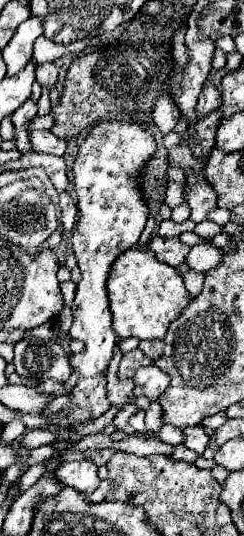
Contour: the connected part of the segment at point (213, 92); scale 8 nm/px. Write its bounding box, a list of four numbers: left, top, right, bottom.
[197,79,221,117]

